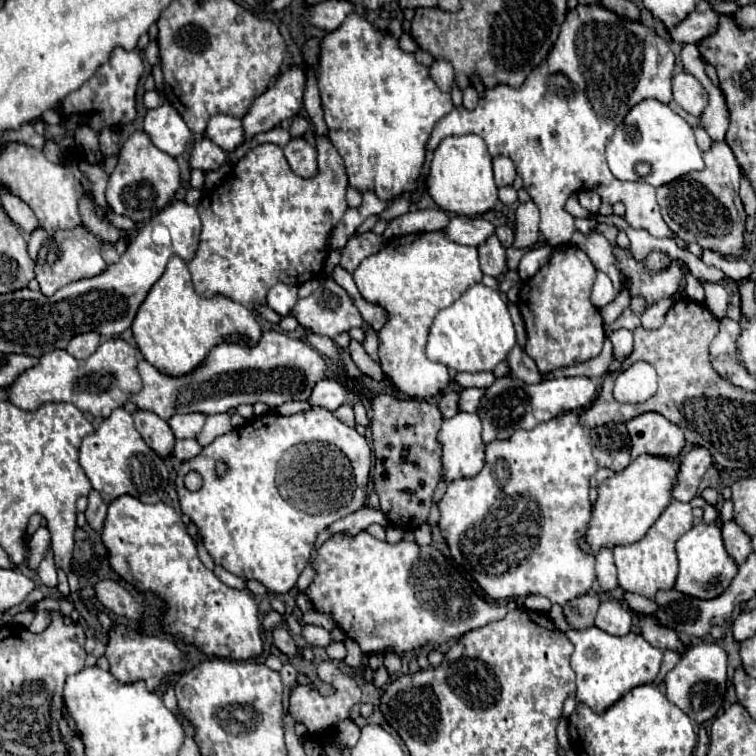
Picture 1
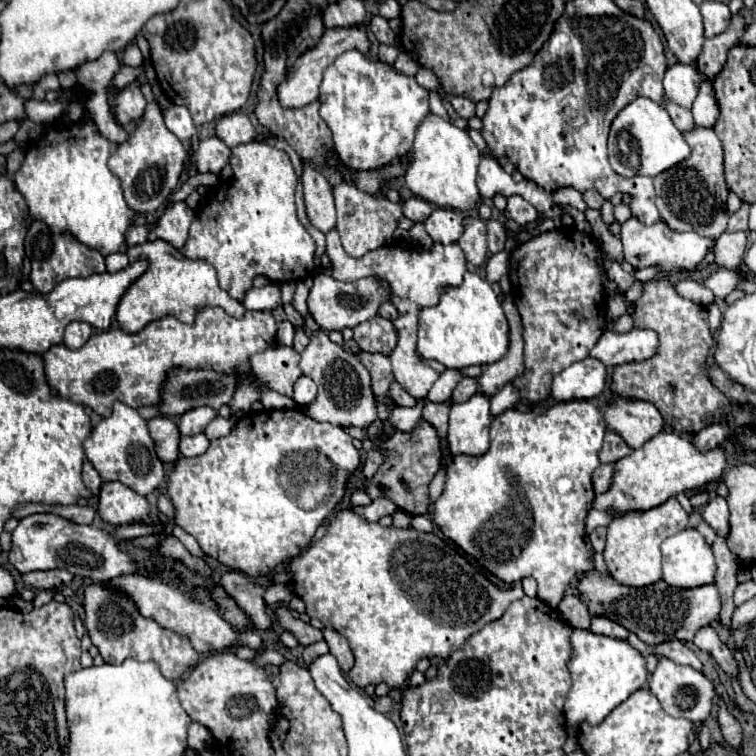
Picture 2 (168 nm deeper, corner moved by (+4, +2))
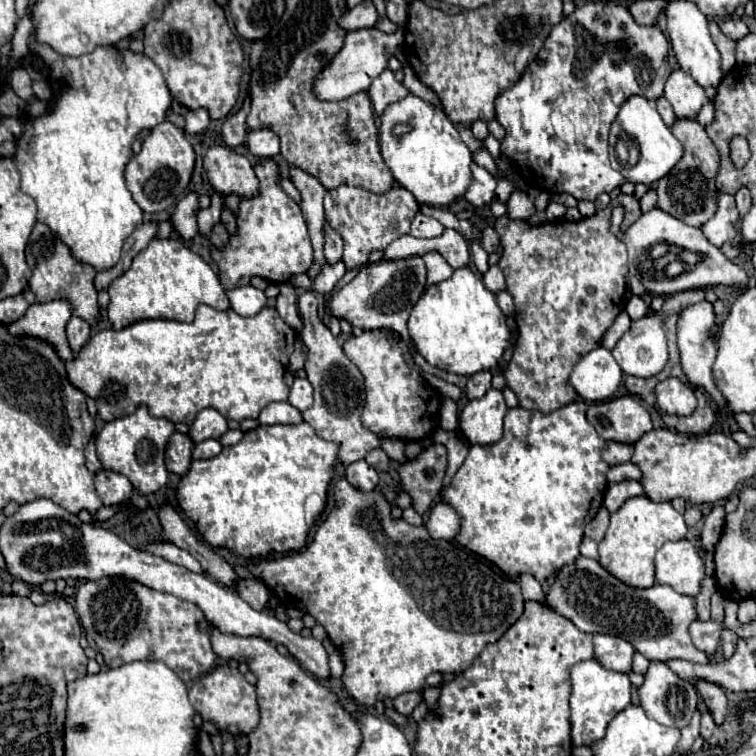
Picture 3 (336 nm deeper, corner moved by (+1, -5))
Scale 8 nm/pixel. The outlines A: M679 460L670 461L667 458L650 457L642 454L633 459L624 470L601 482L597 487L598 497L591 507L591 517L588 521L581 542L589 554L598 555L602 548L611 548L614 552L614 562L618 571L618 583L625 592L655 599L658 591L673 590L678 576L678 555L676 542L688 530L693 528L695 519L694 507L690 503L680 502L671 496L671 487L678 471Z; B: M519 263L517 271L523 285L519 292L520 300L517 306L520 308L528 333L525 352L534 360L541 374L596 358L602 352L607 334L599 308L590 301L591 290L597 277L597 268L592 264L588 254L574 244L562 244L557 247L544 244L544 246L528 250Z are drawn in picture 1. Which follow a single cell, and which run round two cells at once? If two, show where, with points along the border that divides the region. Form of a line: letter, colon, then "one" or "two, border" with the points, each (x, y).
A: two, border (672, 498), (642, 537), (626, 545), (617, 545), (613, 549)
B: two, border (554, 247), (549, 260), (534, 275), (522, 282)

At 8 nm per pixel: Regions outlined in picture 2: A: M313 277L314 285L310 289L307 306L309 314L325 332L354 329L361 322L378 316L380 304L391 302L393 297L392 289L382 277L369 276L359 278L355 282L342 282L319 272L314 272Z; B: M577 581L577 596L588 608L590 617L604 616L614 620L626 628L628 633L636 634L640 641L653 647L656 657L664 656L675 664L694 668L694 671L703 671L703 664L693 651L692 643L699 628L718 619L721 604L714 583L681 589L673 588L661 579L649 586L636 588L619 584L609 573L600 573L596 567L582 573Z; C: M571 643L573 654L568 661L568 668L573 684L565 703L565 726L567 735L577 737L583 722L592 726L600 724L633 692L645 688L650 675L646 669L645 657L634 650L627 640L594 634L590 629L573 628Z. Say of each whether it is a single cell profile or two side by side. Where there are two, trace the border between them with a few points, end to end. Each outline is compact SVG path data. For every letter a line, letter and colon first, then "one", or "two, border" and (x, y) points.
A: one
B: two, border (691, 644), (679, 639), (669, 638), (652, 646)
C: one

